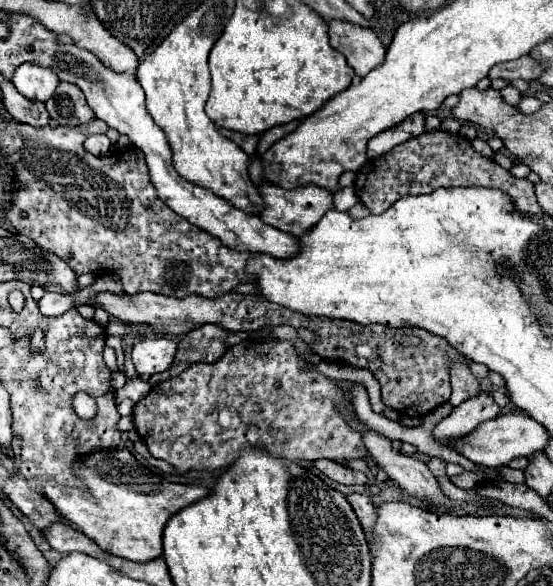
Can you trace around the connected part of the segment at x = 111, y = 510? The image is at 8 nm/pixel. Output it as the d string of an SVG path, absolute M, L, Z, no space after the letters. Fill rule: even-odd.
M124 446L90 452L78 458L72 470L84 488L70 488L48 480L42 486L42 494L62 518L92 538L102 550L136 562L158 558L162 554L162 530L170 514L176 514L210 492L196 484L168 482L162 474L142 466Z

